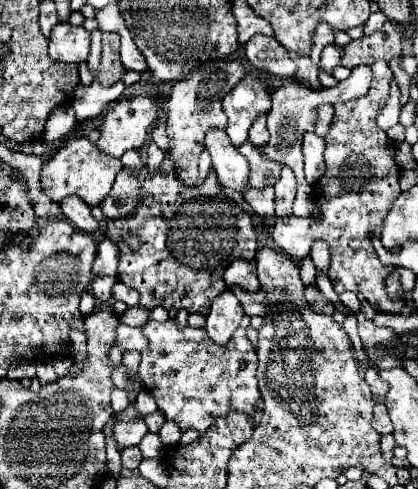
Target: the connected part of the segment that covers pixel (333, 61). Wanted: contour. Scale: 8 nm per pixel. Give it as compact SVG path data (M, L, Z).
M330 44L324 48L324 70L332 72L332 68L338 64L338 50L342 50L336 44Z

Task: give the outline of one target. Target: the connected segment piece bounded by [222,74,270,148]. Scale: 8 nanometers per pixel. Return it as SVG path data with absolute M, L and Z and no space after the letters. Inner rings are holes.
M248 74L238 82L232 94L224 96L222 108L228 118L226 134L238 148L248 140L248 130L256 116L270 110L270 94L264 90L262 80Z

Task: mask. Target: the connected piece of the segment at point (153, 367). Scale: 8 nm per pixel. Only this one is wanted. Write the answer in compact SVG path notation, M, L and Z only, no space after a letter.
M174 320L146 322L144 334L150 344L142 352L140 382L156 398L166 420L176 422L182 432L196 428L200 434L228 410L244 410L256 426L260 424L260 392L256 382L256 352L246 338L246 330L238 328L230 344L214 344L204 328L178 328Z

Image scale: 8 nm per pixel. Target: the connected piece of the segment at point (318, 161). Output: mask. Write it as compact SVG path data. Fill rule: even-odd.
M306 132L304 140L302 140L302 152L304 152L304 172L306 172L306 180L308 184L316 184L322 176L324 176L324 138L314 134L314 132Z

